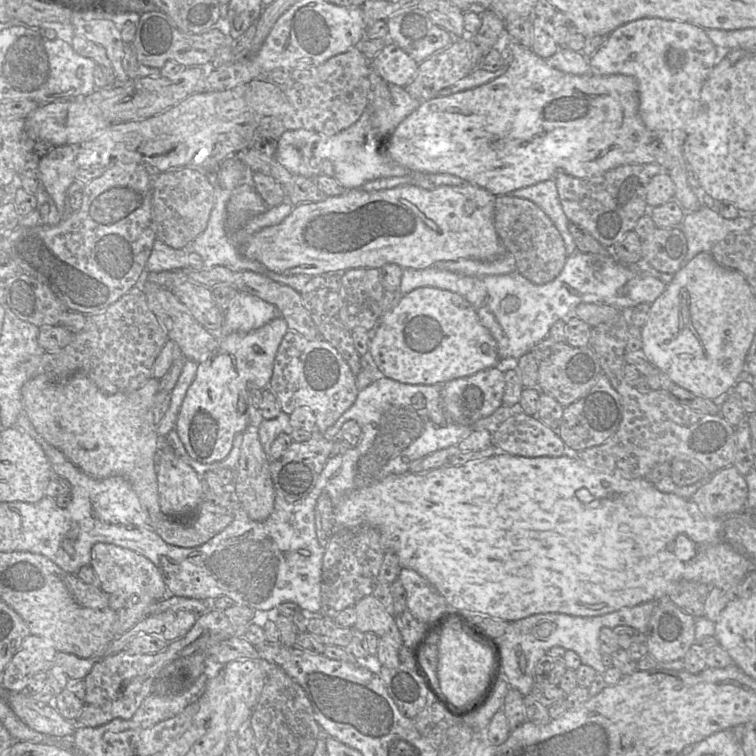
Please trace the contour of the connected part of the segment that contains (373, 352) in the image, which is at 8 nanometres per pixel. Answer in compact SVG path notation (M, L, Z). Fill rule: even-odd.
M435 287L416 288L401 297L397 306L370 332L368 355L383 377L411 385L443 385L454 379L503 366L497 342L481 323L473 306L461 295Z

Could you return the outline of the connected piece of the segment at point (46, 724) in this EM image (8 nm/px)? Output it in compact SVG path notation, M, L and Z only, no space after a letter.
M6 692L6 701L16 716L37 732L54 738L69 738L77 729L53 704L39 704L25 692Z

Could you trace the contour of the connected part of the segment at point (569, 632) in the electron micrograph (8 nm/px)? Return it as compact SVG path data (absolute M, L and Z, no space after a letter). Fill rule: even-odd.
M646 601L633 607L622 607L600 616L578 617L564 613L534 614L517 621L510 622L506 632L498 640L502 652L502 675L510 687L517 689L523 696L531 693L534 680L534 668L537 662L555 646L577 653L582 664L592 667L603 674L607 667L603 664L599 647L599 632L602 628L615 628L627 625L645 633L648 622L657 601Z

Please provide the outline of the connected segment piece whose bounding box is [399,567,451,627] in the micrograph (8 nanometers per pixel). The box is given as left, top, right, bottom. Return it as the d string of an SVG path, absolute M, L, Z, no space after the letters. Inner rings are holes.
M402 567L399 574L407 595L407 609L420 622L431 627L451 611L446 600L420 573Z

